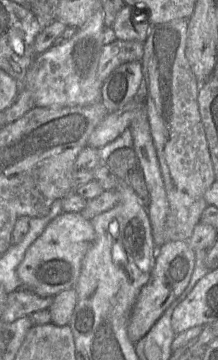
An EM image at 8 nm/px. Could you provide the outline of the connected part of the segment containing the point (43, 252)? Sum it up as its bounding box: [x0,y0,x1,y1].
[17,212,96,295]

